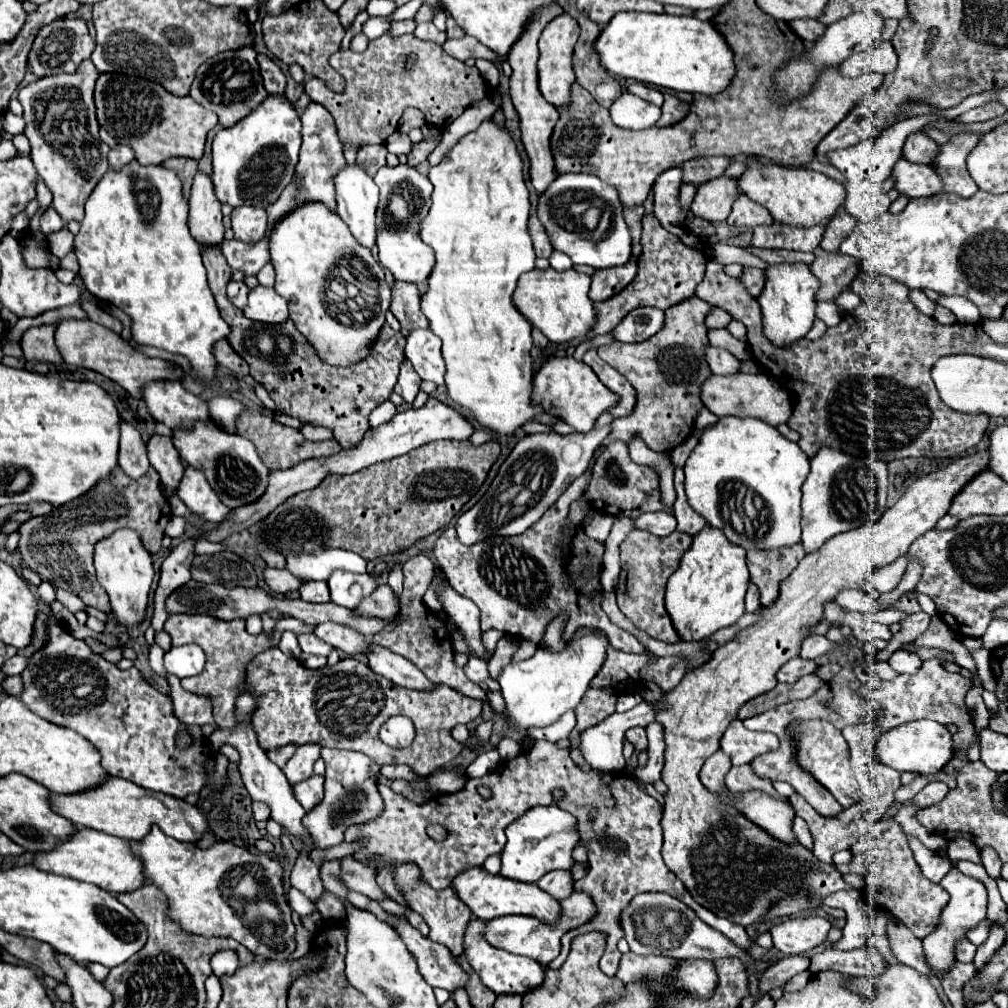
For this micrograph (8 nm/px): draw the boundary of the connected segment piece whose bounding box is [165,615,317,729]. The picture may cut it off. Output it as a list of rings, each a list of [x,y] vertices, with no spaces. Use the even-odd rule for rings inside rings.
[[[169,615],[169,619],[165,621],[165,631],[171,635],[173,645],[185,645],[185,643],[197,643],[199,647],[203,647],[205,655],[207,655],[207,665],[205,671],[199,673],[197,677],[189,677],[189,679],[181,679],[181,685],[185,691],[201,695],[201,697],[209,697],[213,703],[213,715],[215,715],[215,723],[221,729],[229,729],[235,725],[235,697],[237,697],[237,687],[241,685],[241,671],[245,671],[247,663],[259,655],[261,651],[275,647],[281,639],[281,633],[285,631],[293,631],[293,633],[313,633],[313,625],[301,623],[299,619],[293,617],[285,617],[277,621],[277,627],[273,631],[273,637],[269,639],[265,633],[261,635],[249,635],[245,631],[245,621],[243,619],[233,619],[233,621],[221,621],[221,619],[213,619],[209,615]]]

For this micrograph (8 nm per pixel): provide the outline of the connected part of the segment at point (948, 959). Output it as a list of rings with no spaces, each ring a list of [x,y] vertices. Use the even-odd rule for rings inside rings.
[[[951,869],[943,881],[941,887],[951,895],[947,907],[941,913],[941,925],[923,939],[923,951],[927,957],[927,963],[933,969],[933,975],[943,975],[945,971],[949,971],[955,963],[955,941],[959,937],[963,937],[967,933],[967,929],[971,929],[973,925],[977,925],[979,921],[985,919],[985,911],[987,911],[987,889],[981,881],[963,875],[959,869]]]

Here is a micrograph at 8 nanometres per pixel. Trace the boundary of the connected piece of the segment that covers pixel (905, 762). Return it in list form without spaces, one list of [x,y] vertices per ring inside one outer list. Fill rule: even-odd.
[[[913,721],[905,723],[893,731],[887,731],[875,739],[875,751],[881,763],[897,769],[897,771],[911,771],[919,775],[933,775],[941,771],[953,757],[953,735],[949,729],[935,721]]]

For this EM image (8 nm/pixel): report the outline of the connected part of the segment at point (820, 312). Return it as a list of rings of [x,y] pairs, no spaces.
[[[833,301],[817,303],[817,311],[815,313],[817,313],[817,319],[821,319],[827,327],[833,327],[843,319],[843,311]]]

